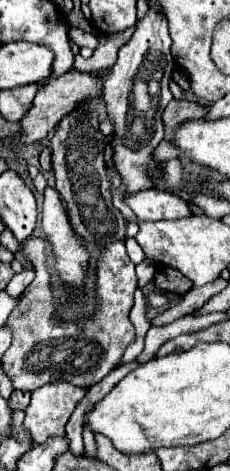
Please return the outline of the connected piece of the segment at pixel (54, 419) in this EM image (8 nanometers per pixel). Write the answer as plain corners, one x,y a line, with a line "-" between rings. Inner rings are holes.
52,382
32,392
24,428
30,430
34,442
46,442
50,436
62,436
64,426
86,390
68,382

